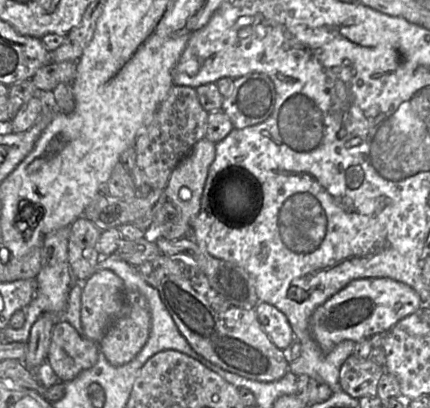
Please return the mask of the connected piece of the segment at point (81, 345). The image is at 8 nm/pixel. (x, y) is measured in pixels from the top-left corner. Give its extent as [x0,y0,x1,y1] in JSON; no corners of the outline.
[46,319,99,382]

